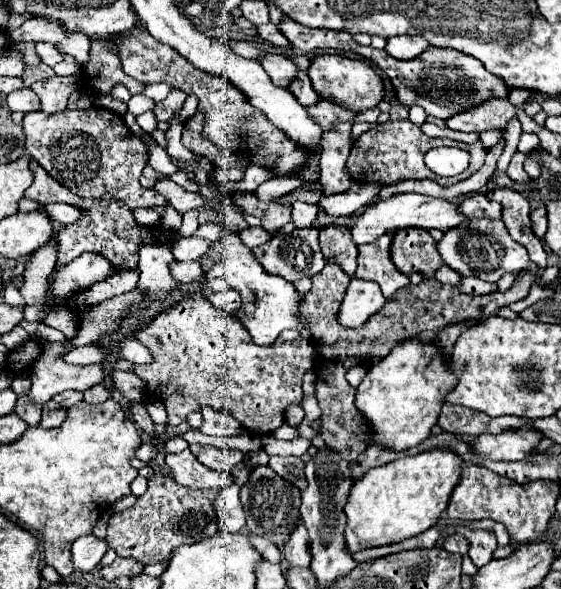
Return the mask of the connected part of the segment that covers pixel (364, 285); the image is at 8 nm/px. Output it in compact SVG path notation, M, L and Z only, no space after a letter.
M354 277L342 301L338 321L342 323L342 327L350 327L350 329L360 327L384 303L386 303L386 297L382 295L380 287L374 281L364 281Z

